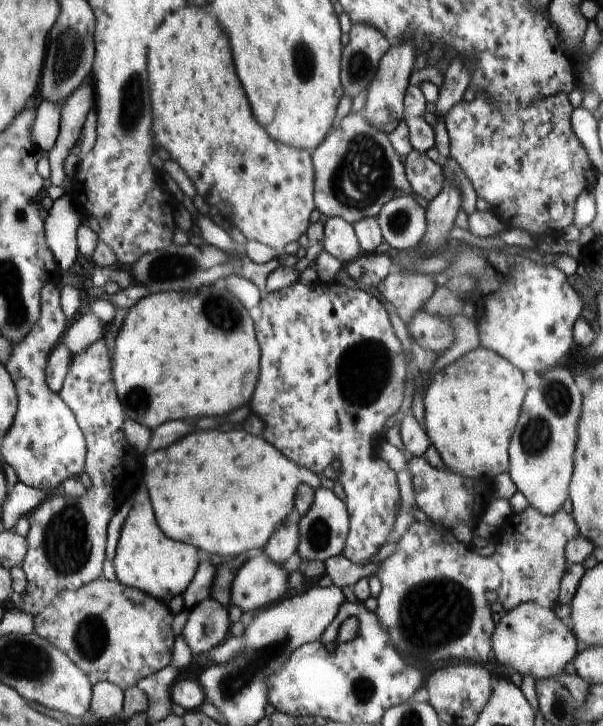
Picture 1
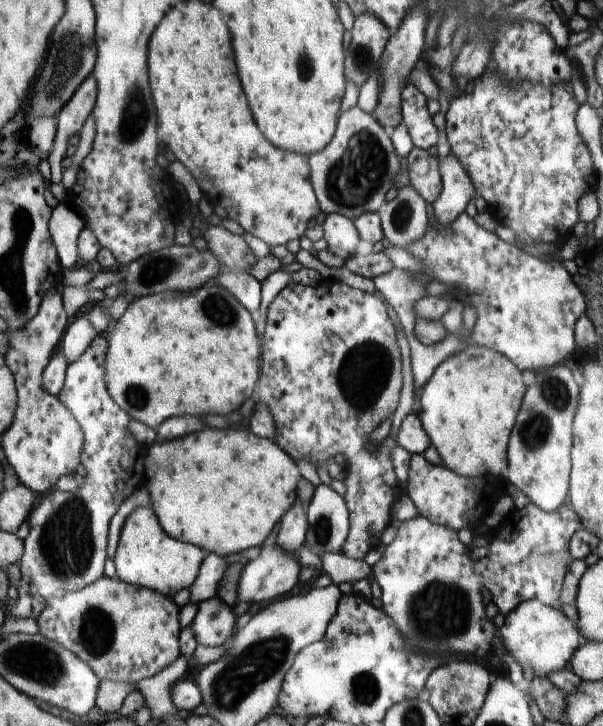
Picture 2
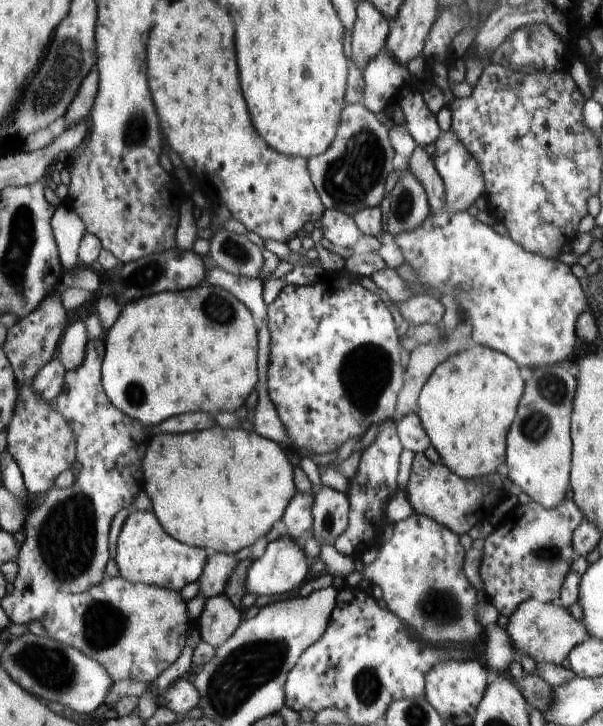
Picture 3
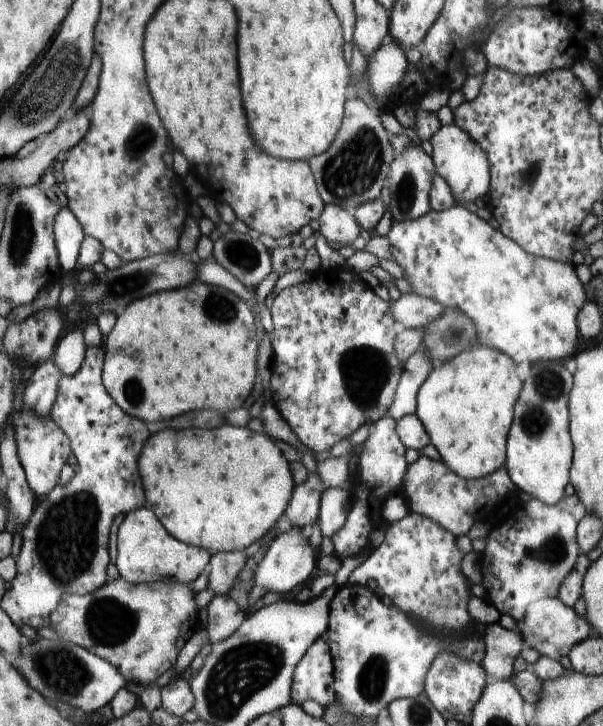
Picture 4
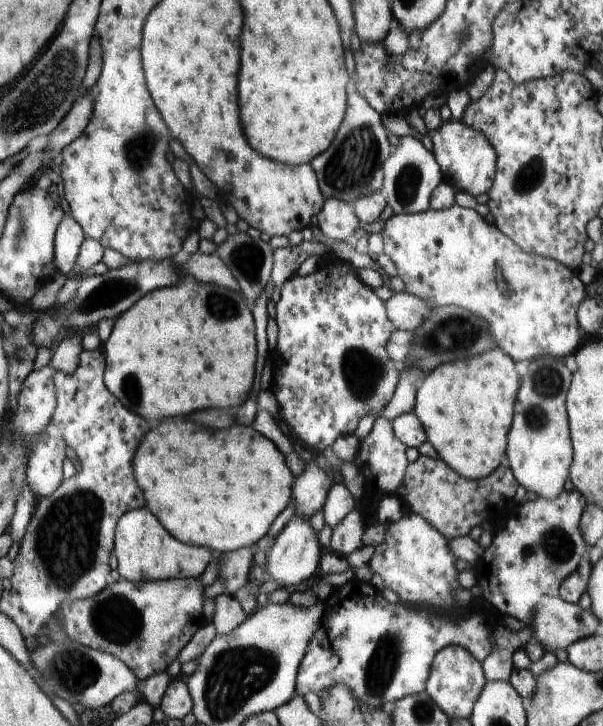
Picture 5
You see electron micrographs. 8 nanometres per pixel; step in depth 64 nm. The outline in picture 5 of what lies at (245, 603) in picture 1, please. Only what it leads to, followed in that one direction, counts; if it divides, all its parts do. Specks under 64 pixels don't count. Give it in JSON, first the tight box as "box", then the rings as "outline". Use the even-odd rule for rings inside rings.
{"box":[265,515,321,588],"outline":[[[300,515],[295,517],[272,542],[266,559],[265,570],[268,578],[274,580],[276,584],[280,584],[281,588],[294,586],[294,584],[300,585],[304,580],[308,580],[312,574],[317,572],[321,559],[319,536],[311,527],[310,519]]]}

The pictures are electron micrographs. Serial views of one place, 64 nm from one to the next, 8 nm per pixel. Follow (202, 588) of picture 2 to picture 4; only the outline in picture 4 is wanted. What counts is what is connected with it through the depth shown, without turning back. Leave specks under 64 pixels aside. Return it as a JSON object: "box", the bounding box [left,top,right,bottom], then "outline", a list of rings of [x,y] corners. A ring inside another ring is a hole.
{"box":[207,551,250,595],"outline":[[[224,551],[214,553],[211,558],[211,567],[207,576],[207,588],[216,595],[228,595],[234,586],[234,581],[239,579],[239,572],[242,570],[250,551]]]}

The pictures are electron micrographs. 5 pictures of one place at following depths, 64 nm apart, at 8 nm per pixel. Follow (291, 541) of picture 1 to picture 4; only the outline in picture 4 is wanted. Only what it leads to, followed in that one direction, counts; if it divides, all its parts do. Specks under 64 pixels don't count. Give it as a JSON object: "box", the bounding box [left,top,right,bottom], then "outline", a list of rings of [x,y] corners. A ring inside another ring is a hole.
{"box":[286,472,326,530],"outline":[[[309,472],[307,481],[296,485],[295,494],[288,503],[286,515],[293,527],[308,530],[317,522],[321,494],[324,489],[326,488],[321,484],[316,472]]]}

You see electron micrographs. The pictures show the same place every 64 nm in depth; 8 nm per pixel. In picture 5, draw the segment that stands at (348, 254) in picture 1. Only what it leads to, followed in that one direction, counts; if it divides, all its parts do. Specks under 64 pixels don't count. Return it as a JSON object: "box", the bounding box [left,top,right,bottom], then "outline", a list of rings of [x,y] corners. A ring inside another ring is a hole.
{"box":[317,199,361,244],"outline":[[[326,199],[326,204],[317,218],[325,239],[330,239],[334,244],[352,238],[361,223],[358,222],[354,208],[338,199]]]}

